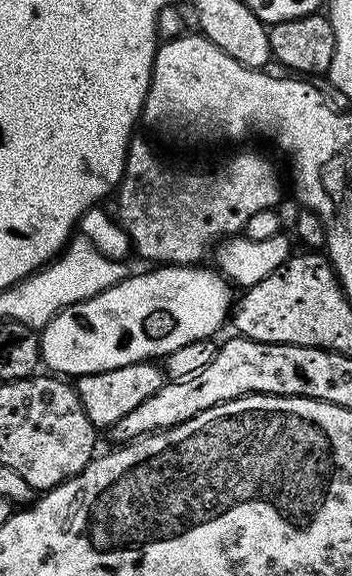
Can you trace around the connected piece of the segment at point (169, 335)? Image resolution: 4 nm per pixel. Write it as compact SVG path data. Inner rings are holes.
M163 265L147 269L150 269L147 273L138 273L135 277L123 276L121 281L115 281L114 285L108 287L103 293L97 293L86 301L60 310L40 330L41 364L45 368L47 365L50 368L47 370L51 374L77 379L89 373L128 367L132 363L164 359L172 351L188 343L213 338L215 336L213 333L225 321L227 324L232 313L232 297L230 301L232 289L225 277L214 271L205 273L202 267Z

